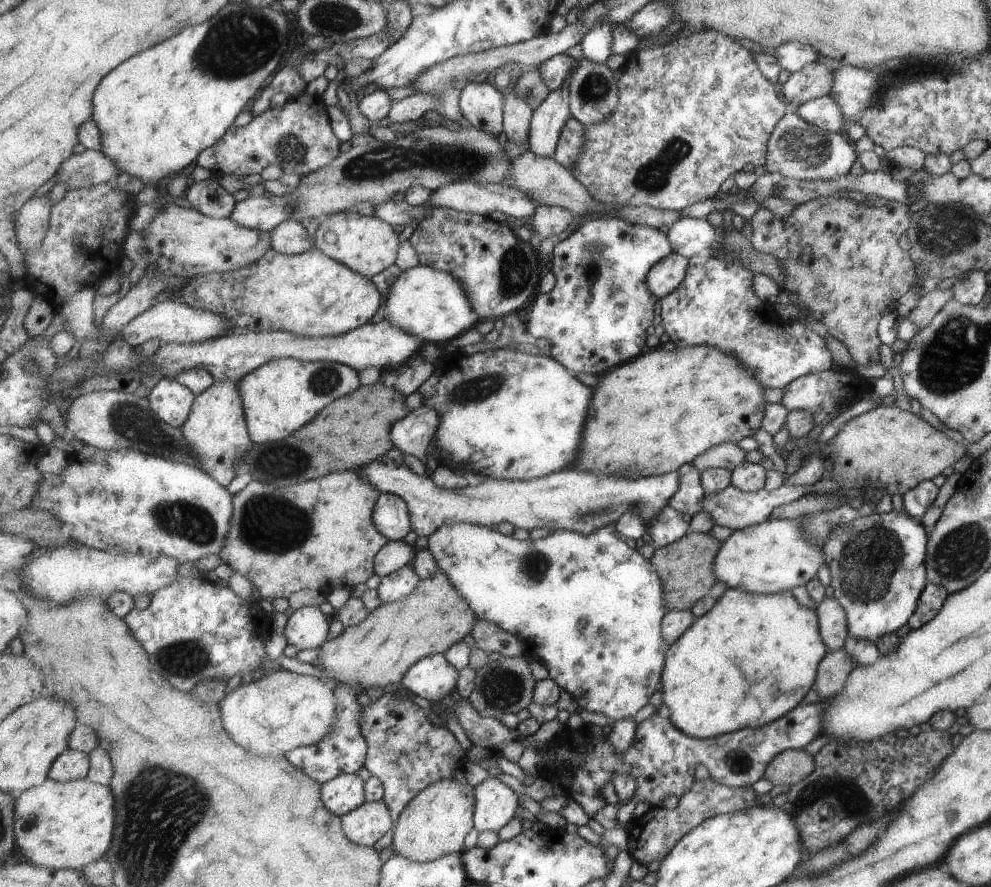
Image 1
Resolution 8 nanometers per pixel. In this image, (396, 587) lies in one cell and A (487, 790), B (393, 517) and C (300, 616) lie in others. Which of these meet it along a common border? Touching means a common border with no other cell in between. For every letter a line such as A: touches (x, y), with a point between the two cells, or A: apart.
A: apart
B: apart
C: apart

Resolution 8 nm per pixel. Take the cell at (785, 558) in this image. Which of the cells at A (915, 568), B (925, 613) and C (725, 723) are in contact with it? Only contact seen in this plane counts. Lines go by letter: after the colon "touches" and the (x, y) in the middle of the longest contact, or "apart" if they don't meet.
A: touches (822, 553)
B: apart
C: touches (756, 592)

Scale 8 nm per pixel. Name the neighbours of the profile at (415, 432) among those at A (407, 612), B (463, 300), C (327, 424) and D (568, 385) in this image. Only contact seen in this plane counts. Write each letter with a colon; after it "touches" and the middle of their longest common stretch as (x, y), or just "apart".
A: apart
B: apart
C: touches (392, 427)
D: touches (440, 419)

